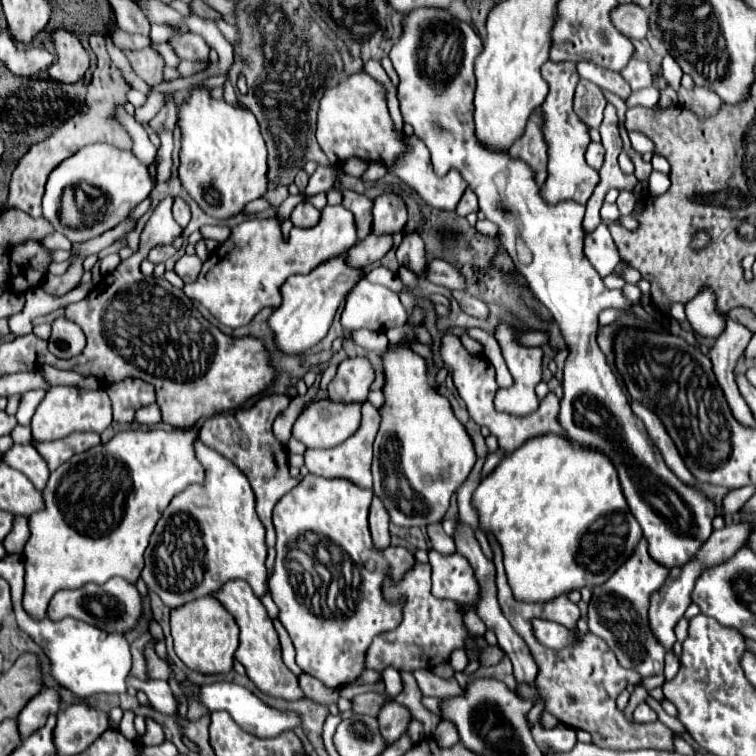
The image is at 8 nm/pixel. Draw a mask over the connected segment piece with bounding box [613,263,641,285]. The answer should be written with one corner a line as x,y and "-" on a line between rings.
619,263
613,272
621,275
627,283
633,283
633,285
637,285
641,281
641,273
637,273
633,267
627,266
625,263

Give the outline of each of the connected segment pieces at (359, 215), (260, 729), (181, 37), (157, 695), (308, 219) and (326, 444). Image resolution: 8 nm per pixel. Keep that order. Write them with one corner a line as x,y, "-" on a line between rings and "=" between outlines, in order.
343,189
343,203
341,205
355,215
357,235
359,235
359,239
365,239
371,233
371,207
373,207
373,203
365,195
=
213,683
201,687
201,701
207,707
207,711
227,711
231,719
247,733
255,737
275,737
277,733
285,729
295,729
301,725
301,715
295,711
279,711
275,707
269,707
263,703
255,693
249,689
235,685
235,683
=
175,33
169,41
169,45
173,47
175,55
179,59
189,59
189,61
195,61
195,59
207,59
209,57
209,45
205,43
205,39
201,35
195,35
195,33
=
128,676
126,680
130,686
136,686
136,690
147,694
151,705
163,715
174,715
177,712
177,703
167,683
163,685
144,685
138,678
=
299,203
291,213
291,223
295,227
313,227
319,221
319,211
311,203
=
329,399
311,403
293,423
293,437
301,441
307,449
329,449
345,441
357,429
361,419
361,403
333,403

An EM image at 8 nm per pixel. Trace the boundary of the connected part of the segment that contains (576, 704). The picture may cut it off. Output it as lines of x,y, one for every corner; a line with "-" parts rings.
491,541
491,547
495,553
495,557
493,557
495,571
497,571
495,585
497,585
497,599
499,599
501,611
509,619
513,629
523,637
523,641
527,643
537,667
539,667
535,685
517,685
517,693
523,699
535,701
535,691
537,691
537,695
543,699
545,711
553,713
555,717
559,717
561,723
565,723
573,729
589,731
593,737
593,743
597,747
617,749
617,751
633,751
633,749
647,749
647,747
673,751
673,731
669,731
661,721
645,723
645,725
629,723
623,717
623,713
615,707
617,695
629,683
633,683
633,685
639,683
641,675
633,673
631,669
623,669
603,639
588,632
581,637
581,643
577,643
575,647
569,647
569,649
561,649
561,651
551,651
537,643
537,639
533,637
533,629
531,629
533,617
557,621
557,623
573,629
579,619
579,607
575,603
571,603
567,599
567,595
557,597
557,601
549,601
549,605
521,605
519,601
515,601
515,597
505,581
505,569
501,565
501,549
497,549
497,545
493,545
493,541

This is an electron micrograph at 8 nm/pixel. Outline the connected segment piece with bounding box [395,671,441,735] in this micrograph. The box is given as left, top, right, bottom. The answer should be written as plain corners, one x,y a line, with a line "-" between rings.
403,671
401,675
403,675
403,685
405,685
405,689
403,689
403,693
399,693
399,695
395,697
395,701
401,703
403,707
407,707
409,713
413,715
413,719
417,719
417,721
423,723
425,735
433,735
433,731
435,731
435,727
437,727
441,718
436,715
431,715
431,713
421,705
421,691
419,691
419,687
417,687
417,683
415,683
415,677
413,677
411,673
405,673
405,671

